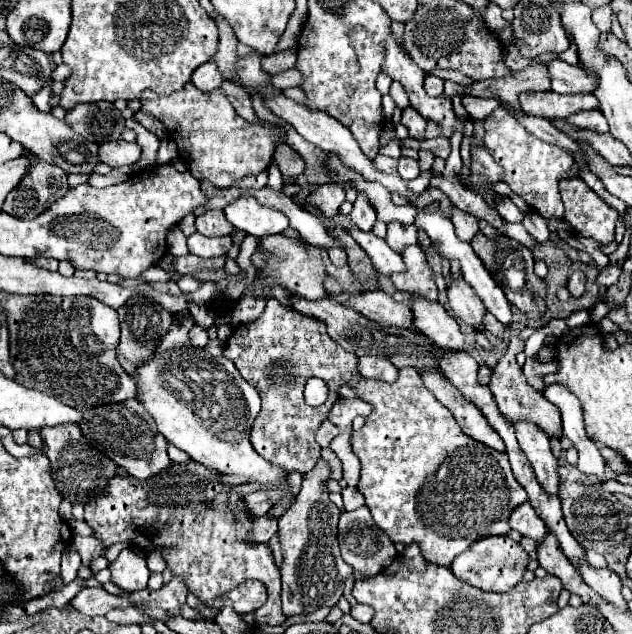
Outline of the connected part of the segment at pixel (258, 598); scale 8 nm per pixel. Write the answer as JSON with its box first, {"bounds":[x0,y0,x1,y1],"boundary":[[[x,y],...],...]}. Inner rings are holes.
{"bounds":[223,580,267,614],"boundary":[[[247,580],[239,586],[235,586],[229,594],[223,596],[223,600],[233,602],[235,612],[243,614],[243,612],[253,612],[257,608],[261,608],[267,600],[267,590],[263,582],[257,580]]]}

